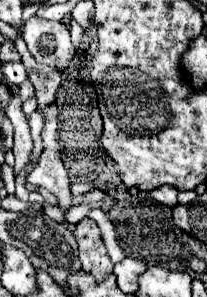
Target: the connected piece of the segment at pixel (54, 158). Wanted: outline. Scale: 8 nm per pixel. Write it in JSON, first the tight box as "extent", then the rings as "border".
{"extent":[26,102,70,212],"border":[[[52,102],[46,110],[44,110],[44,118],[46,118],[46,128],[42,132],[42,140],[44,140],[44,152],[40,156],[40,162],[36,164],[36,168],[26,176],[26,180],[34,186],[44,186],[48,192],[52,192],[58,198],[58,206],[66,212],[70,208],[70,178],[68,178],[68,170],[62,164],[60,158],[60,148],[58,148],[58,136],[56,136],[56,104]]]}

